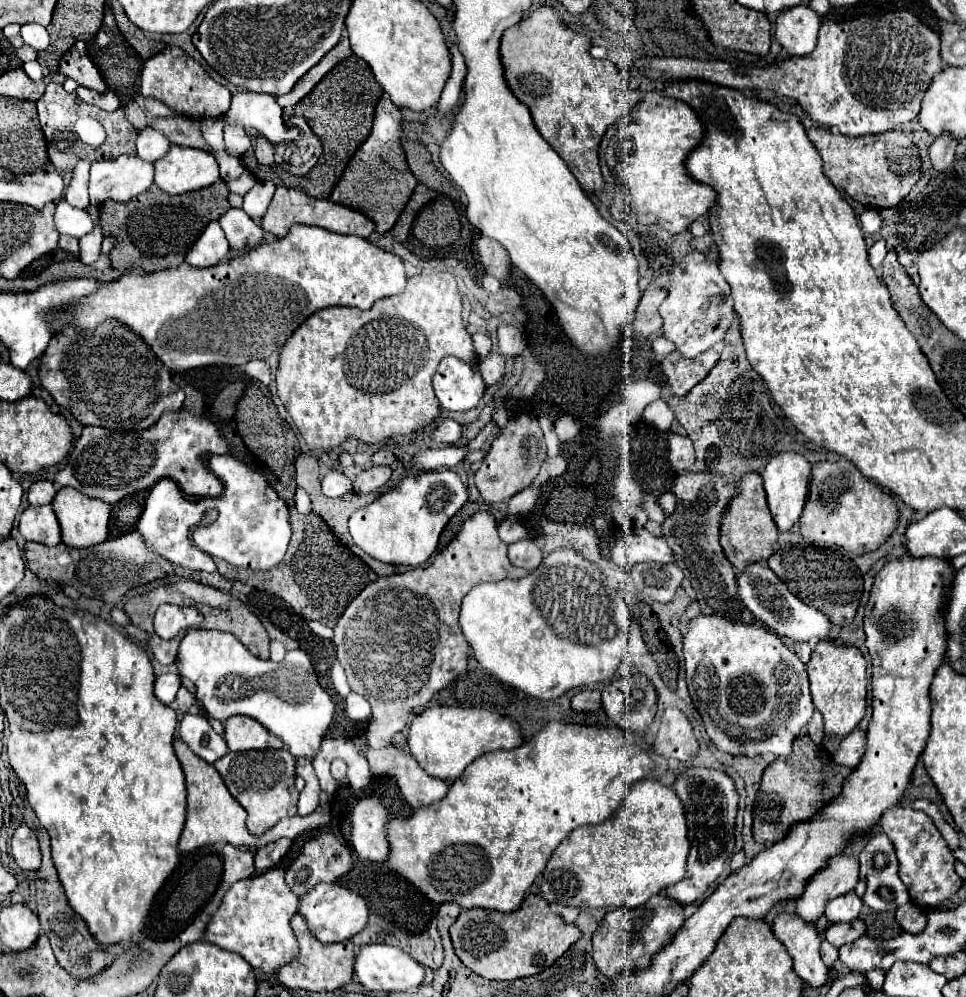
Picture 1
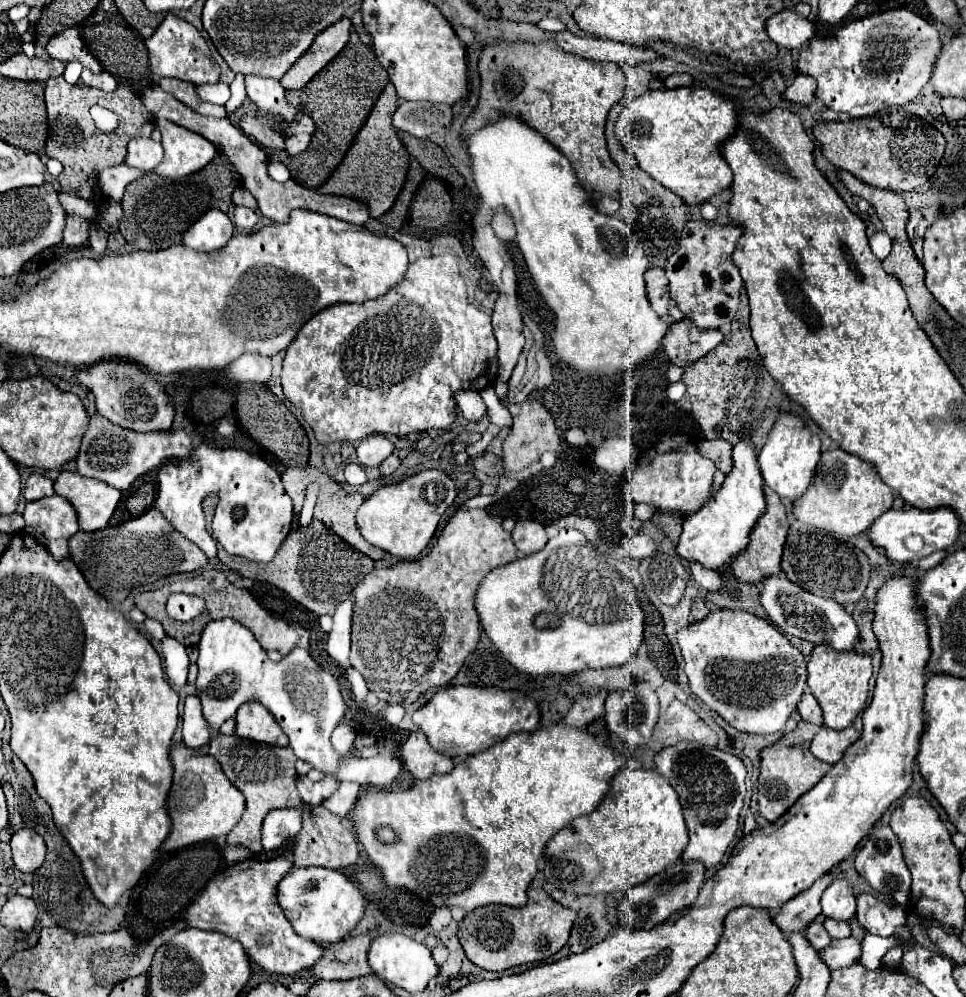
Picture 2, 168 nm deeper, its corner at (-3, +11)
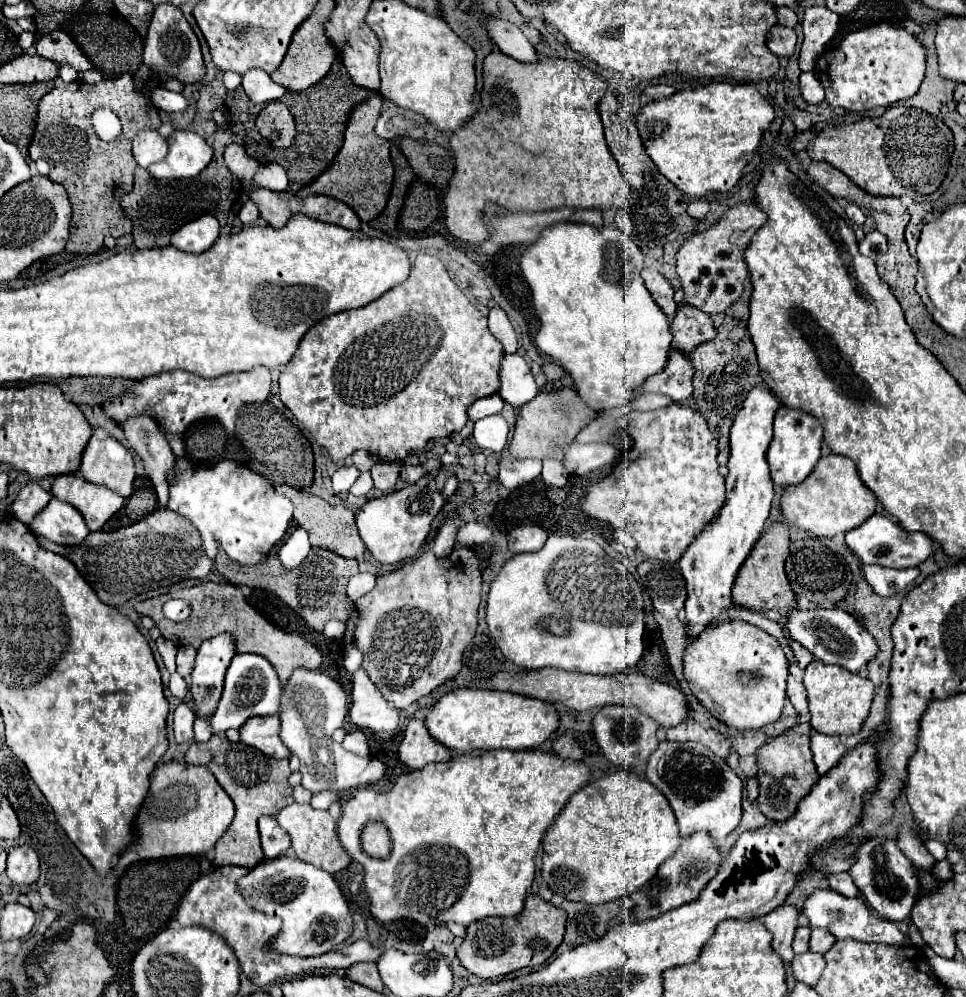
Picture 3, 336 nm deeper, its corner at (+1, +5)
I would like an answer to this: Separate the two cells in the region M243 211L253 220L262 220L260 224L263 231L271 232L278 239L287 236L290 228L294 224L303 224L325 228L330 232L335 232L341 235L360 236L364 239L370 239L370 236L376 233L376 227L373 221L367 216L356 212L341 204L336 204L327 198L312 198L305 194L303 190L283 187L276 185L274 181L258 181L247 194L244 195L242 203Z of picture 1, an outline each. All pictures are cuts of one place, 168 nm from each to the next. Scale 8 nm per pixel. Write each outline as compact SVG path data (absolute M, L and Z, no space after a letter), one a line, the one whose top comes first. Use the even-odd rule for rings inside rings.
M258 181L247 194L244 195L242 203L243 211L253 220L262 220L263 215L269 204L271 204L274 194L276 192L276 183L274 181Z
M278 185L274 198L271 204L269 204L269 209L263 215L260 226L263 228L263 231L271 232L271 234L280 239L287 236L287 233L294 224L316 226L325 228L325 230L330 230L330 232L335 232L336 234L360 236L364 239L370 239L370 236L376 233L373 221L364 216L364 214L361 214L361 212L356 212L348 206L336 204L336 202L332 202L332 200L328 200L327 198L312 198L312 196L305 194L300 189Z

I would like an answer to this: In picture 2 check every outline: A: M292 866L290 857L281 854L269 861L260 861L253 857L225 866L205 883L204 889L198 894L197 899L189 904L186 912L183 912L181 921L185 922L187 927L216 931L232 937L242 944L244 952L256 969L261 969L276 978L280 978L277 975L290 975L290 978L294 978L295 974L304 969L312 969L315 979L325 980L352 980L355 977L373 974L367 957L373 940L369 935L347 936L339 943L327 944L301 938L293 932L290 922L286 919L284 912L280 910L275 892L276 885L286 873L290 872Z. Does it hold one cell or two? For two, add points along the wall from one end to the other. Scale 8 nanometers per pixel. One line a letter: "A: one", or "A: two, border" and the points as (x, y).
A: two, border (317, 943), (323, 947), (325, 952), (310, 968)

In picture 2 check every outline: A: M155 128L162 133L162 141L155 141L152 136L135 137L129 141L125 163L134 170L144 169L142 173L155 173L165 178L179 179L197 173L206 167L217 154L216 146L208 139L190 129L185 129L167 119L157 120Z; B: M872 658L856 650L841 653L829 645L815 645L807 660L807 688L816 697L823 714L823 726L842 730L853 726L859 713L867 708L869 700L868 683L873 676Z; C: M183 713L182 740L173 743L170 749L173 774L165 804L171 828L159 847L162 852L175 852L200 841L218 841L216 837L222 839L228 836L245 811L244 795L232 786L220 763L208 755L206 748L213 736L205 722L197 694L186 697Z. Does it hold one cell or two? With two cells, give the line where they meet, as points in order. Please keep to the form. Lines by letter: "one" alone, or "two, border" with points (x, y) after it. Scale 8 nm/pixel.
A: two, border (161, 141), (163, 155), (151, 172)
B: one
C: two, border (180, 742), (193, 749), (203, 747), (205, 749)

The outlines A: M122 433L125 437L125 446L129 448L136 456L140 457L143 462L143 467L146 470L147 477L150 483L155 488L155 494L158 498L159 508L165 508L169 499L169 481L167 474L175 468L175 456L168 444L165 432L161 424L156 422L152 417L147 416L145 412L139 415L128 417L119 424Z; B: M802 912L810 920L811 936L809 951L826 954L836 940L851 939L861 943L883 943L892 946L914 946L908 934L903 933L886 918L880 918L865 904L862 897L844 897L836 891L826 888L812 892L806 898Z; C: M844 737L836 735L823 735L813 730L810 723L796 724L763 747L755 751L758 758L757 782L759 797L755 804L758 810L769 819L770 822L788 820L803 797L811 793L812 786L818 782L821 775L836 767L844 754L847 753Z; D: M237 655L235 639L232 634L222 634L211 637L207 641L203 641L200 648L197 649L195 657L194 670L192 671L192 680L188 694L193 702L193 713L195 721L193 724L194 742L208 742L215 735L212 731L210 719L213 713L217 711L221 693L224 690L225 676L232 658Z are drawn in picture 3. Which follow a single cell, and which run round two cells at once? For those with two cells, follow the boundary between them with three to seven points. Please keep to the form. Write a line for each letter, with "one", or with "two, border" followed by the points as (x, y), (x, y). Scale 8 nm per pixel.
A: one
B: two, border (811, 928), (823, 927), (837, 939)
C: two, border (813, 730), (810, 733), (809, 748), (812, 753), (815, 769), (820, 776)
D: one

